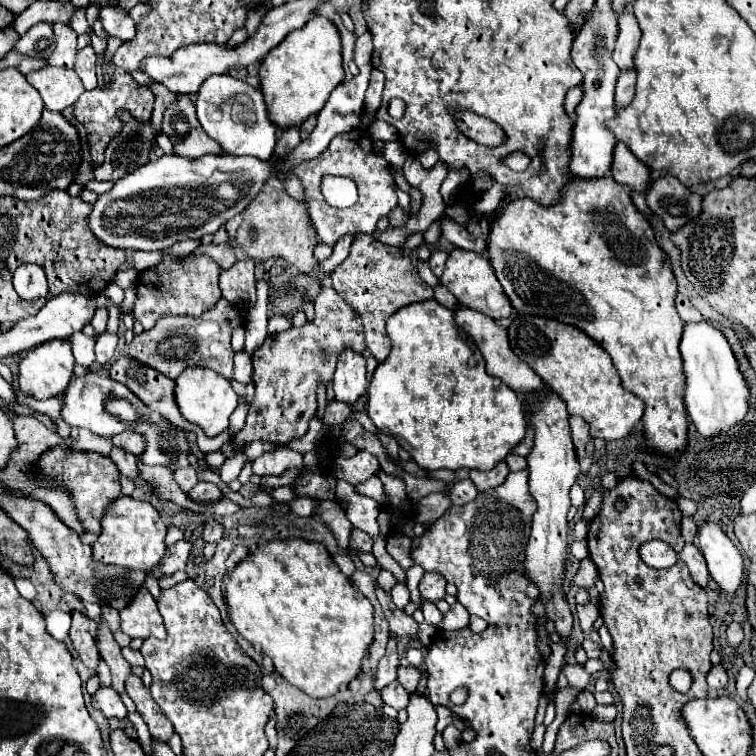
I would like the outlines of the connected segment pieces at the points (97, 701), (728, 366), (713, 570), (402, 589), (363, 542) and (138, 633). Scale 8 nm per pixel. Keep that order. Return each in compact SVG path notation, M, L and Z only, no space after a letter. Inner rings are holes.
M100 687L92 695L92 705L96 709L100 709L108 719L110 717L118 717L118 719L126 717L126 707L124 707L120 695L116 693L116 689L112 689L112 687Z
M708 321L688 323L682 333L680 353L684 359L686 373L686 409L690 421L696 425L698 433L706 439L726 433L734 425L740 425L750 409L750 385L746 383L738 359L720 329L710 325Z
M710 521L700 525L698 541L700 551L706 557L710 577L714 579L718 591L726 597L726 601L732 603L744 579L744 559L740 551L726 537L726 533Z
M404 583L394 585L390 593L392 593L392 601L394 601L400 609L404 609L404 605L408 605L408 601L410 601L410 591L408 591L408 587L406 587Z
M352 529L350 535L350 549L360 549L360 551L372 551L372 537L360 529Z
M146 587L138 589L130 605L126 605L120 611L120 619L122 619L120 629L130 637L140 637L140 639L148 639L148 637L164 639L166 637L162 615L156 607L154 597L148 593Z

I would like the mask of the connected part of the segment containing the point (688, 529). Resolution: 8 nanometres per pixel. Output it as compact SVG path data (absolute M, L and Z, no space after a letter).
M684 517L682 519L682 537L684 537L686 543L692 543L694 541L696 529L698 529L698 525L696 525L696 521L692 517Z

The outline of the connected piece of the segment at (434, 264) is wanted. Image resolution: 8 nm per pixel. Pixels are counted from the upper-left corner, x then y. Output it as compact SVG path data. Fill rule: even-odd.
M440 249L432 251L432 257L428 259L428 265L430 265L430 269L432 269L432 273L434 273L436 277L440 277L440 275L442 275L446 259L448 259L448 255L446 255L444 251L440 251Z

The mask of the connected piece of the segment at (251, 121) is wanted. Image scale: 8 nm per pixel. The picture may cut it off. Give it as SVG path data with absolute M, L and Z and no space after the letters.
M214 75L204 81L196 93L196 113L204 131L228 155L254 155L268 159L274 153L278 127L270 121L264 95L260 89L248 85L232 75Z

